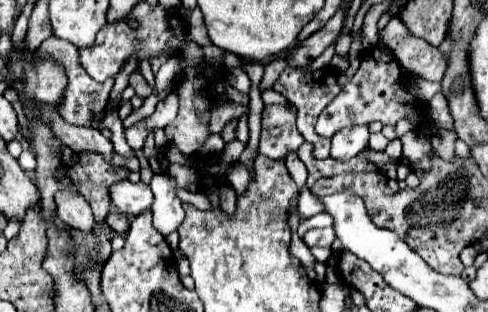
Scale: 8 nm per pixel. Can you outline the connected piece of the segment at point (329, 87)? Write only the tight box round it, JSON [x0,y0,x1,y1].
[273,66,341,158]

